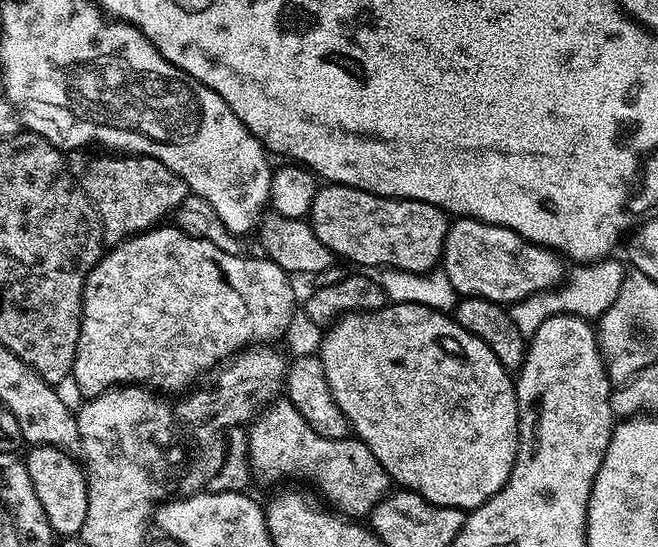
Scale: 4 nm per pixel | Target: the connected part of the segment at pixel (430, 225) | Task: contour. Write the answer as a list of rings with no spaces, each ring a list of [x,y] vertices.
[[[328,184],[317,191],[312,203],[310,223],[314,234],[322,238],[333,254],[353,260],[356,266],[368,270],[397,268],[403,272],[431,272],[441,263],[444,255],[444,239],[450,220],[433,204],[421,200],[397,200],[391,196],[375,196],[373,192],[347,188],[344,184]]]

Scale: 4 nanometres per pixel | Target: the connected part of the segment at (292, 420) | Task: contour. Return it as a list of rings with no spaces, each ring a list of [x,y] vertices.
[[[277,398],[251,421],[248,433],[248,460],[258,481],[276,484],[279,480],[305,480],[320,491],[323,503],[345,518],[364,518],[390,491],[382,462],[359,438],[328,440],[319,436],[286,398]]]

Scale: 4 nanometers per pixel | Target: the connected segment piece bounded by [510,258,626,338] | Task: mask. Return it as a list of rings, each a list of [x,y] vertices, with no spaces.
[[[612,259],[593,260],[587,266],[573,267],[576,269],[573,272],[571,269],[559,286],[536,291],[524,300],[517,300],[510,308],[514,326],[522,330],[524,337],[530,338],[536,333],[538,326],[542,326],[542,322],[546,322],[546,318],[551,316],[581,316],[589,322],[595,321],[610,309],[611,303],[617,298],[622,287],[625,265],[623,263],[620,265],[618,261]]]

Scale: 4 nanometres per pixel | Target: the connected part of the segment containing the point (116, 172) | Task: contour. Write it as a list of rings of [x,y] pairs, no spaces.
[[[104,155],[108,156],[100,156],[85,166],[84,177],[81,175],[78,183],[100,216],[105,245],[118,245],[138,232],[157,227],[167,212],[168,215],[175,213],[178,205],[190,195],[182,178],[153,156]]]

